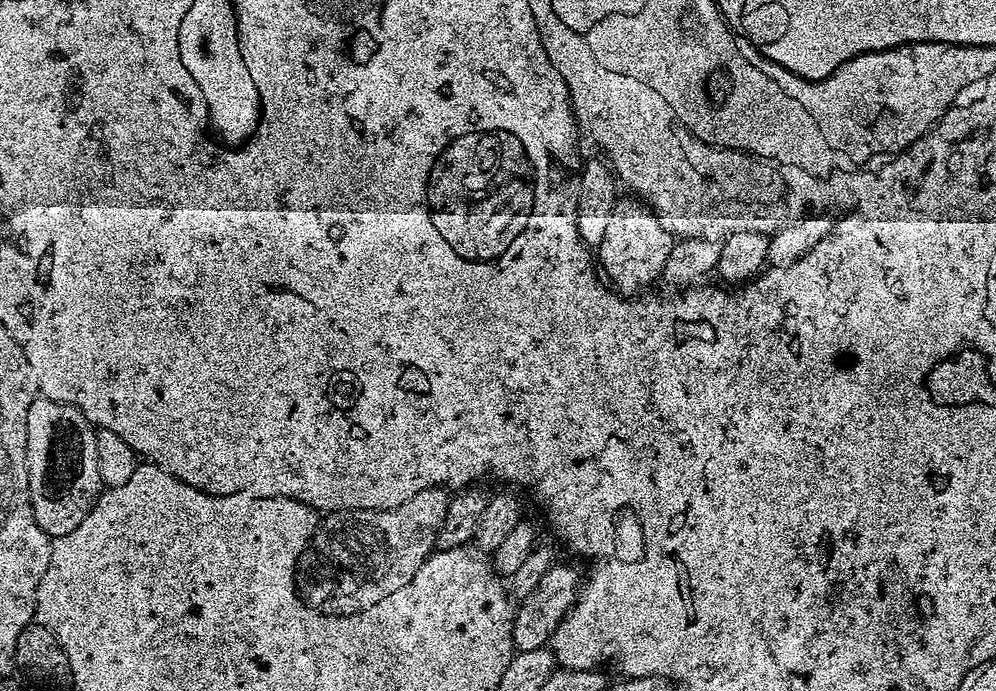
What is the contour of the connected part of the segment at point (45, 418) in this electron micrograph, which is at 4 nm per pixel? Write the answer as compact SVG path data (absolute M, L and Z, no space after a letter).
M37 396L26 414L30 498L38 526L50 538L70 534L100 497L96 428L74 406Z

